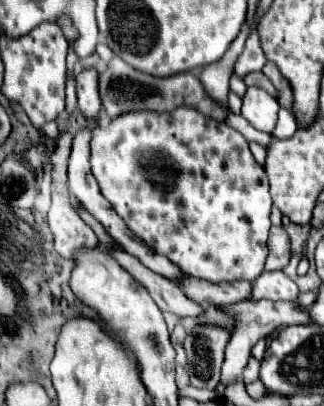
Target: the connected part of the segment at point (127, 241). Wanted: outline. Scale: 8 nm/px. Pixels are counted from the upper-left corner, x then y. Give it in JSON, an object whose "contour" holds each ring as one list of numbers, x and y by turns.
{"contour":[[89,126,81,128,81,130,75,134,75,138,73,138,73,150,71,150,71,156,69,156,69,190,71,190,71,194,73,194,77,200,81,200,81,202,85,204,85,210,87,210,89,214,93,214,93,216,105,226,105,230,107,230,129,254,133,254,137,260,141,260,141,264,145,264,149,270,153,270,153,272,157,272,157,274,167,276,169,280,177,280,177,274,185,274,185,272,179,270,173,262,169,262,165,256,159,256,159,254,157,254,149,244,145,244,141,238,137,238,137,236,125,226,125,222,115,214,115,210,109,206,109,202,101,196,101,190,99,190,97,180,93,178,91,166,89,166,89,140,91,140,91,128,89,128]]}

